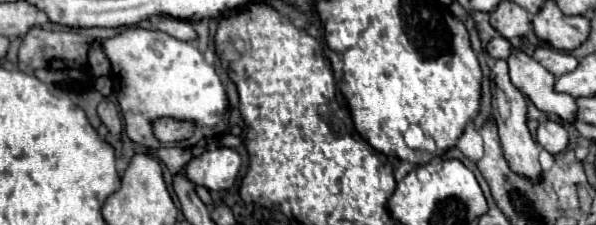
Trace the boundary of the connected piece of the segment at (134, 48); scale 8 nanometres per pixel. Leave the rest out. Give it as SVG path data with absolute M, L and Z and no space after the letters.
M127 28L103 42L103 52L111 62L113 92L125 118L127 136L147 148L163 146L151 130L151 120L171 116L175 120L193 120L197 130L189 144L203 138L217 138L227 132L227 92L215 68L205 62L193 42L183 42L159 30Z

